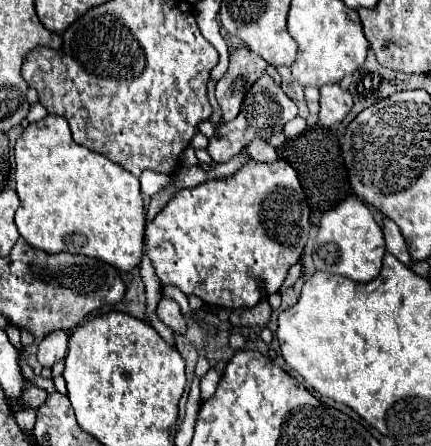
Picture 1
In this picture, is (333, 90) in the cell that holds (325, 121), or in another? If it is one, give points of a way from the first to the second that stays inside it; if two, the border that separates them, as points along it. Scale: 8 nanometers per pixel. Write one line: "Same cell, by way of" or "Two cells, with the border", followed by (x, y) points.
Same cell, by way of (324, 117)

